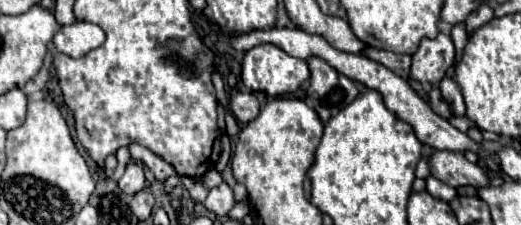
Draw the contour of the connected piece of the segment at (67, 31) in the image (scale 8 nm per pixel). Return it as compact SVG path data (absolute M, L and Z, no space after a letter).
M75 22L69 26L61 26L61 30L53 36L53 44L59 52L81 58L89 50L101 46L105 42L105 32L89 22Z

